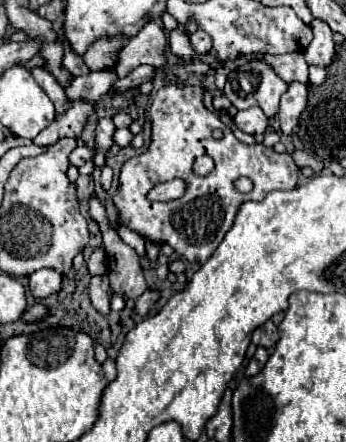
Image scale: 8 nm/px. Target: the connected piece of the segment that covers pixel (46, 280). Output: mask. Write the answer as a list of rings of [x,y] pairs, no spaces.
[[[38,269],[30,275],[30,291],[38,299],[58,293],[60,285],[62,285],[62,275],[56,269]]]

